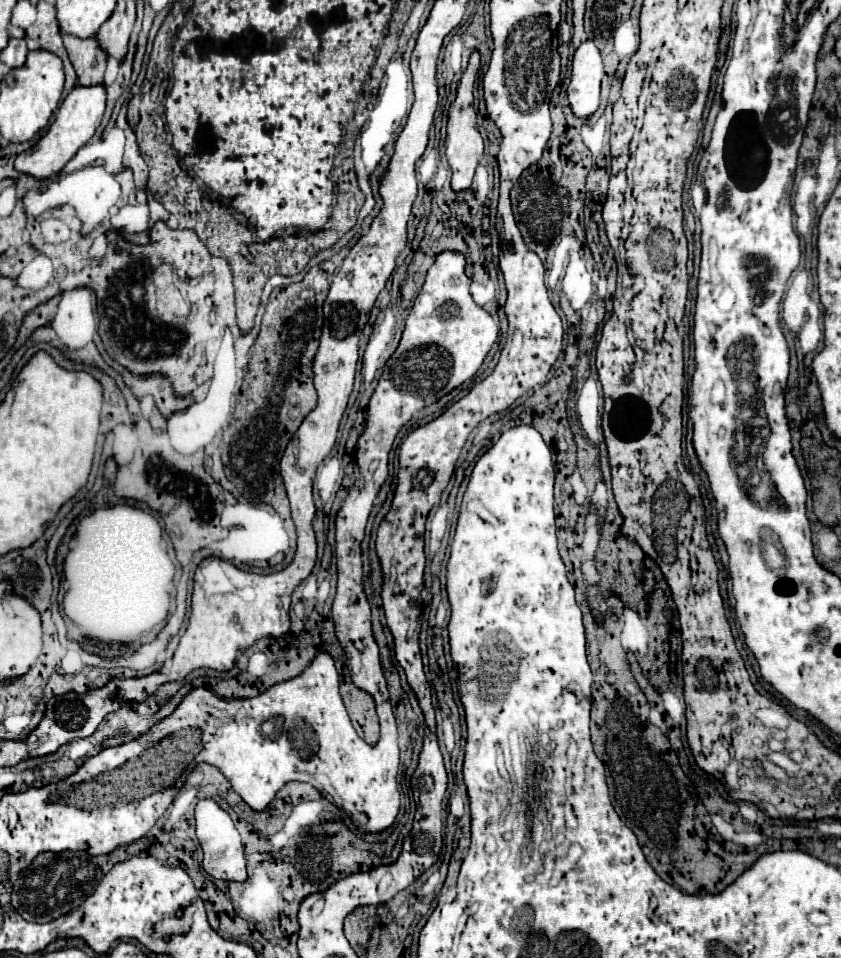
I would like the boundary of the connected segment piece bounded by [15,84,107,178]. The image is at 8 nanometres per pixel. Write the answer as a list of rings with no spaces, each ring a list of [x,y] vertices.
[[[75,84],[73,90],[65,96],[63,104],[59,106],[57,114],[55,114],[55,122],[49,126],[49,130],[37,140],[35,146],[31,146],[27,152],[21,152],[15,160],[15,168],[19,172],[27,172],[35,178],[49,178],[57,172],[63,170],[63,166],[69,162],[69,158],[81,148],[85,146],[91,136],[95,134],[97,126],[101,124],[103,118],[103,110],[105,110],[105,86],[95,84],[95,86],[81,86]]]

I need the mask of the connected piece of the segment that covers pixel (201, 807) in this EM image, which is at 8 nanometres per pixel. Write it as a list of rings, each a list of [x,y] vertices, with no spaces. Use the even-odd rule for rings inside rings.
[[[211,798],[199,800],[195,806],[195,826],[197,826],[197,840],[203,848],[203,870],[221,880],[235,880],[243,882],[247,878],[245,856],[243,856],[243,844],[241,836],[231,820],[231,816]]]

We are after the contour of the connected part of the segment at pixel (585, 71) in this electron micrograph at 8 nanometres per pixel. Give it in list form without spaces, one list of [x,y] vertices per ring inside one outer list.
[[[593,40],[583,42],[571,64],[571,84],[567,88],[573,114],[579,118],[591,116],[599,106],[599,88],[603,80],[603,60]]]

